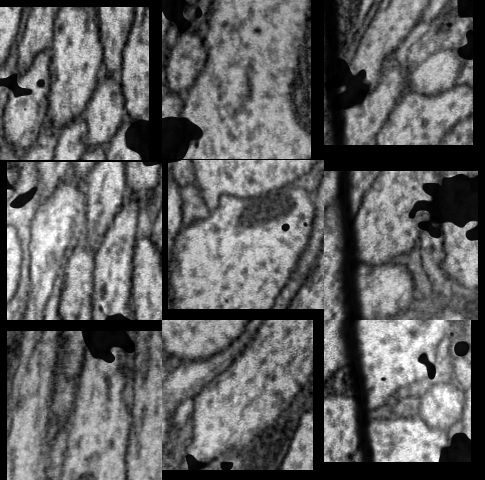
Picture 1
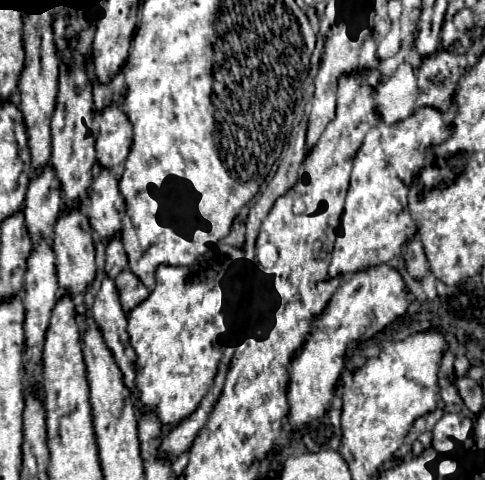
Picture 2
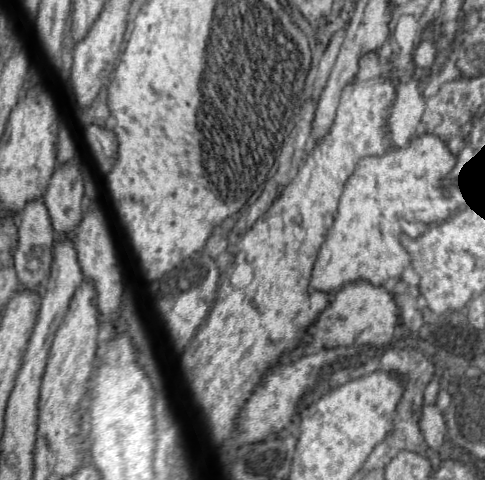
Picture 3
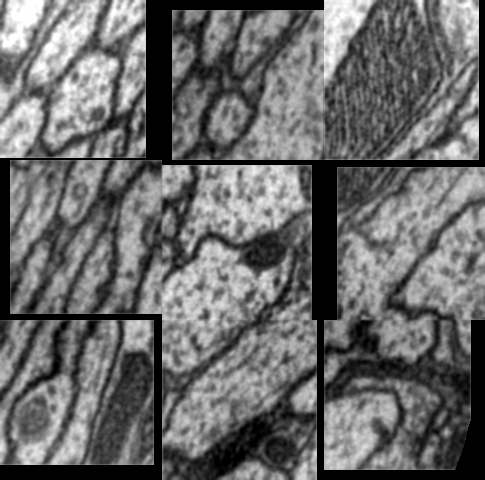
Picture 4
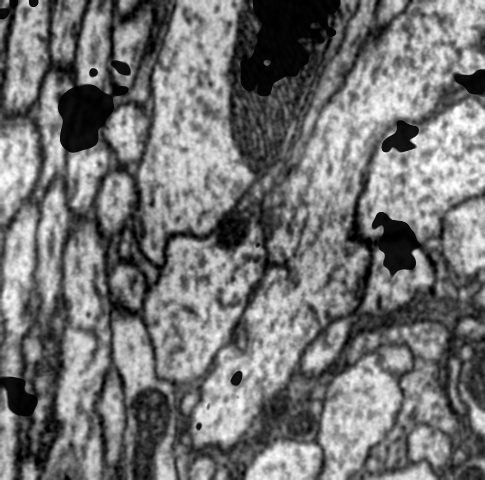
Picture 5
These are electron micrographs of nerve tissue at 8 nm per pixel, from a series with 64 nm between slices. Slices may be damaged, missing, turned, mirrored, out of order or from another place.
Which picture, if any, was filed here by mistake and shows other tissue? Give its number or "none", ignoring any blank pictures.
none

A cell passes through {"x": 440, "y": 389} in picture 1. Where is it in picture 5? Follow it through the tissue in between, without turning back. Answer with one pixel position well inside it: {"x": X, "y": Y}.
{"x": 425, "y": 444}

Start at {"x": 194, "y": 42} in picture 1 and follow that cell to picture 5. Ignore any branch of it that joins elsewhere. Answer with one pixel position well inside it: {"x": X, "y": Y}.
{"x": 126, "y": 127}

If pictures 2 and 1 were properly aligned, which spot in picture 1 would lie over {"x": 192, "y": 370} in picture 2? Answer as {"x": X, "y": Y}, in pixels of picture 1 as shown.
{"x": 245, "y": 302}

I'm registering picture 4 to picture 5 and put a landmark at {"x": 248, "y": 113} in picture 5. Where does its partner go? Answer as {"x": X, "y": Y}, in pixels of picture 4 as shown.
{"x": 324, "y": 139}

